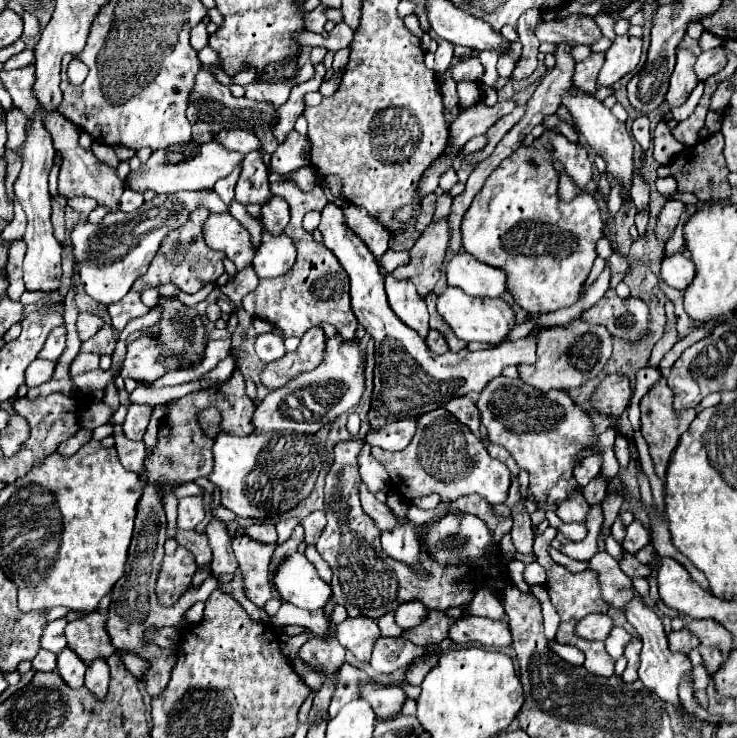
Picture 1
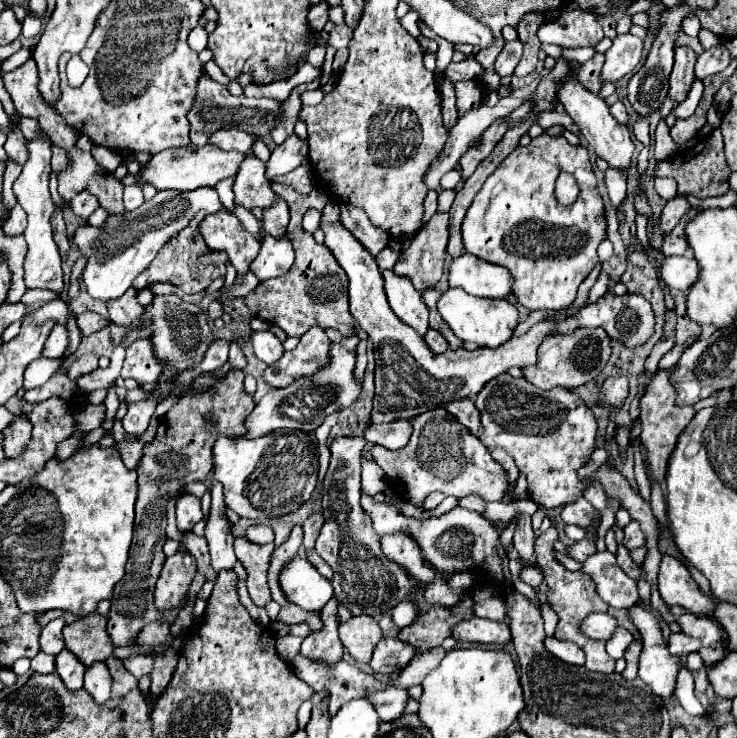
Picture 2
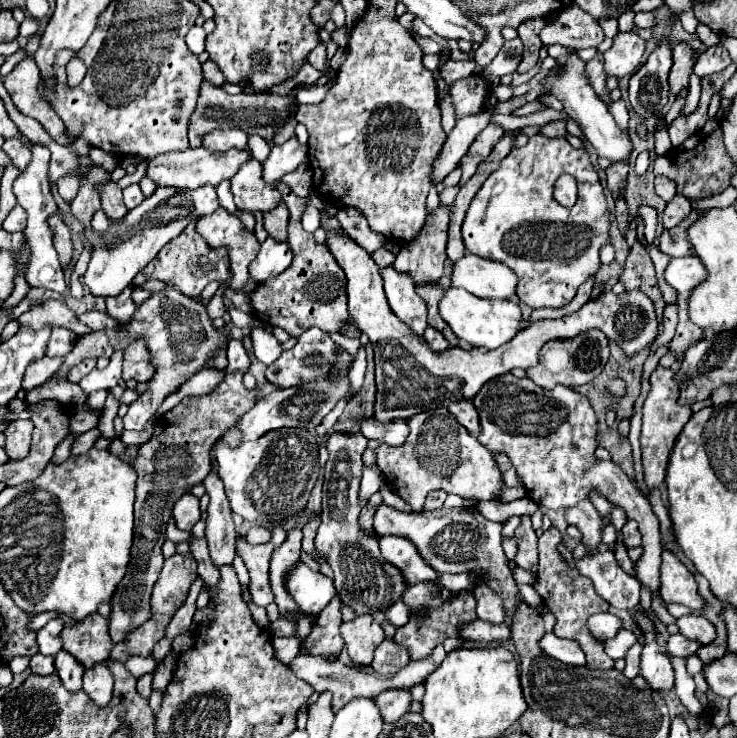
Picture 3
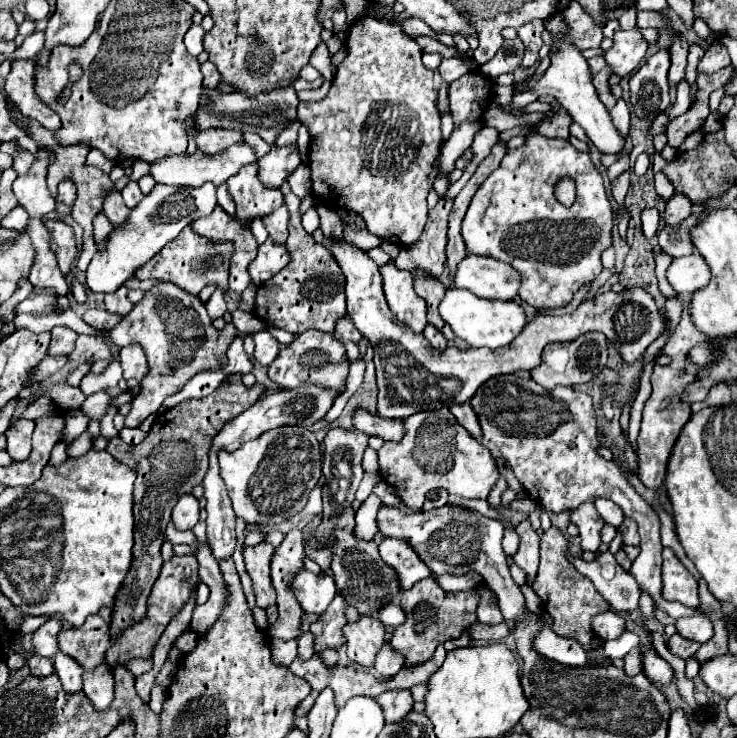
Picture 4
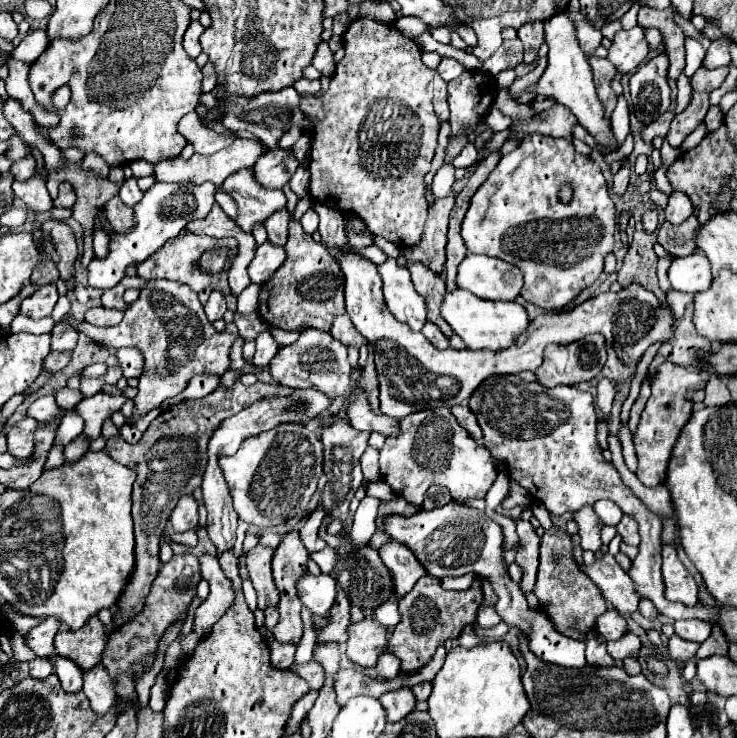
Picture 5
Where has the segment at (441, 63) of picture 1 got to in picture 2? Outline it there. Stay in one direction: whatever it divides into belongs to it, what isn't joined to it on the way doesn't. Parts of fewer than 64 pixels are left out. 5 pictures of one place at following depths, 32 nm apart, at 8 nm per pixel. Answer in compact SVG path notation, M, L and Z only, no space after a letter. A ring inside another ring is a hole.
M438 38L438 52L436 52L436 72L442 72L446 68L446 64L450 64L452 60L452 44L444 38Z

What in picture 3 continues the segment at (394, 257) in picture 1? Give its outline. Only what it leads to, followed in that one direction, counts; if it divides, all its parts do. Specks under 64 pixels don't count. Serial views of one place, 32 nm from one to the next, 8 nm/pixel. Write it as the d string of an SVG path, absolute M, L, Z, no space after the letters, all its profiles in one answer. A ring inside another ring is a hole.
M380 248L380 250L372 252L372 260L374 260L380 268L384 268L384 266L390 266L390 264L392 264L394 254L392 254L392 252L388 252L388 250L384 250L384 248Z

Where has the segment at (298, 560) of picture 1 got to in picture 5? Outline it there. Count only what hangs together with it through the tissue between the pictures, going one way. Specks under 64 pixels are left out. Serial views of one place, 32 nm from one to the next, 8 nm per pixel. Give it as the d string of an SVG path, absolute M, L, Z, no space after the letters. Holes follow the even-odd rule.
M308 574L304 580L300 580L298 592L304 606L308 606L318 616L328 616L330 608L336 602L336 580L328 574Z

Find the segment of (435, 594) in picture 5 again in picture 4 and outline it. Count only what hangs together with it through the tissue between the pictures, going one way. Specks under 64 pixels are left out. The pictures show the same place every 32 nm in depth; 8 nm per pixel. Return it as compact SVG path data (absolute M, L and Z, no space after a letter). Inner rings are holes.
M424 578L402 594L400 606L404 610L406 620L394 630L390 646L404 656L406 668L418 666L432 658L438 644L446 642L448 638L458 638L464 632L464 628L476 622L478 602L480 602L478 588L466 592L446 592L434 578Z

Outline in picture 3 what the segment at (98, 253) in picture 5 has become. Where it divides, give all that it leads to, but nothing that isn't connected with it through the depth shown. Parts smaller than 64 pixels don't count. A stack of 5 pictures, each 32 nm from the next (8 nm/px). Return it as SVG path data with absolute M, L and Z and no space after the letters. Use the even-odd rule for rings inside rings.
M98 210L96 214L94 214L94 218L92 218L92 228L94 228L94 232L98 232L100 236L102 234L106 234L108 232L108 216L102 212L102 210Z

